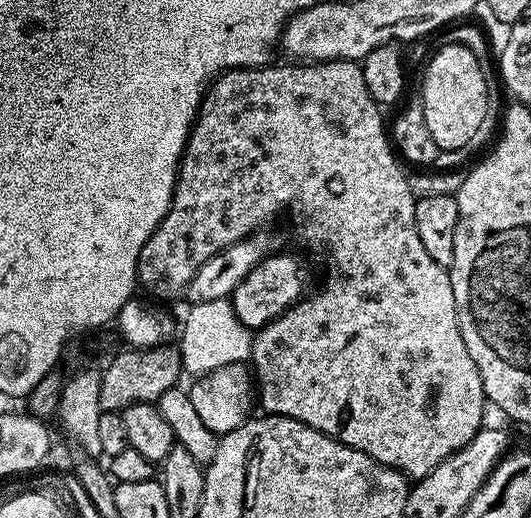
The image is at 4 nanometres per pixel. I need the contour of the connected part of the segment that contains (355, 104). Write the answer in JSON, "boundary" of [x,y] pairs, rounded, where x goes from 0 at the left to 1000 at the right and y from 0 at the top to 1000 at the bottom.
{"boundary":[[[621,114],[597,118],[588,125],[552,125],[559,129],[514,127],[450,129],[444,137],[420,137],[395,158],[371,214],[371,228],[356,247],[356,270],[348,276],[348,293],[341,299],[341,319],[333,326],[333,355],[326,367],[322,396],[258,498],[258,542],[264,560],[290,569],[281,573],[296,581],[326,577],[331,569],[347,571],[356,544],[367,535],[382,504],[405,496],[405,488],[443,473],[478,446],[493,444],[507,434],[499,431],[510,429],[520,415],[544,407],[569,465],[612,483],[612,492],[620,498],[620,533],[597,564],[591,560],[580,573],[565,577],[548,597],[518,612],[518,620],[510,620],[476,647],[473,716],[480,726],[482,753],[492,753],[488,778],[492,770],[492,786],[499,792],[493,795],[514,805],[539,801],[556,813],[571,813],[625,847],[637,847],[657,863],[691,875],[691,882],[742,902],[772,927],[795,925],[798,917],[812,913],[812,905],[819,905],[819,898],[827,898],[889,851],[895,836],[904,832],[915,815],[917,772],[910,728],[902,728],[902,712],[895,697],[887,697],[887,681],[879,681],[879,666],[864,635],[849,535],[840,515],[812,504],[797,465],[789,465],[789,442],[782,442],[785,386],[778,382],[768,357],[770,338],[755,324],[757,309],[744,297],[742,278],[729,259],[729,237],[718,232],[719,208],[699,187],[699,180],[691,180],[691,156],[684,156],[678,120]]]}

